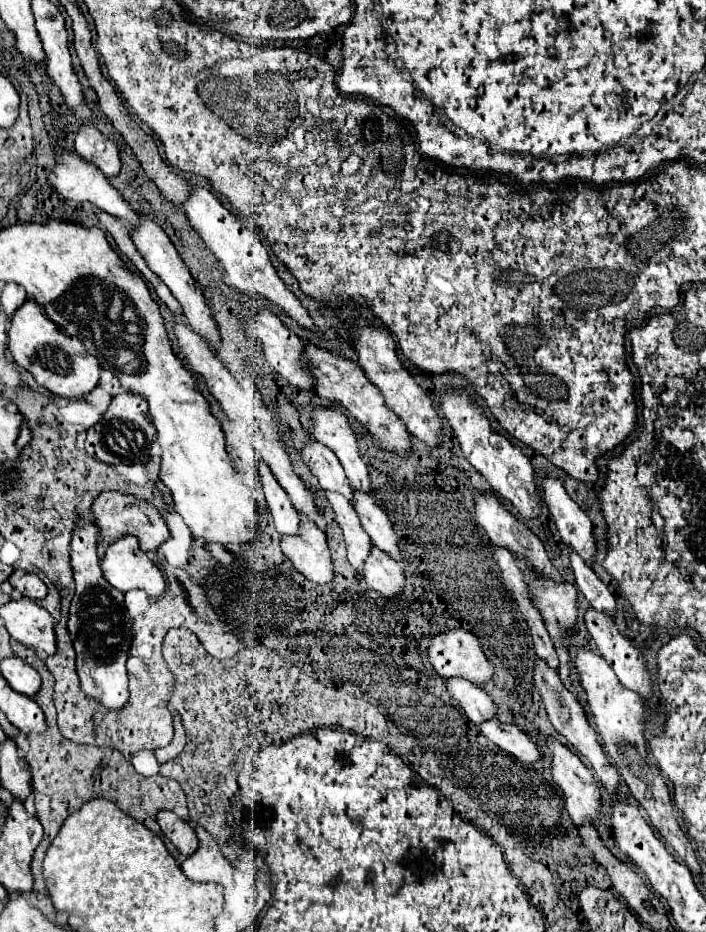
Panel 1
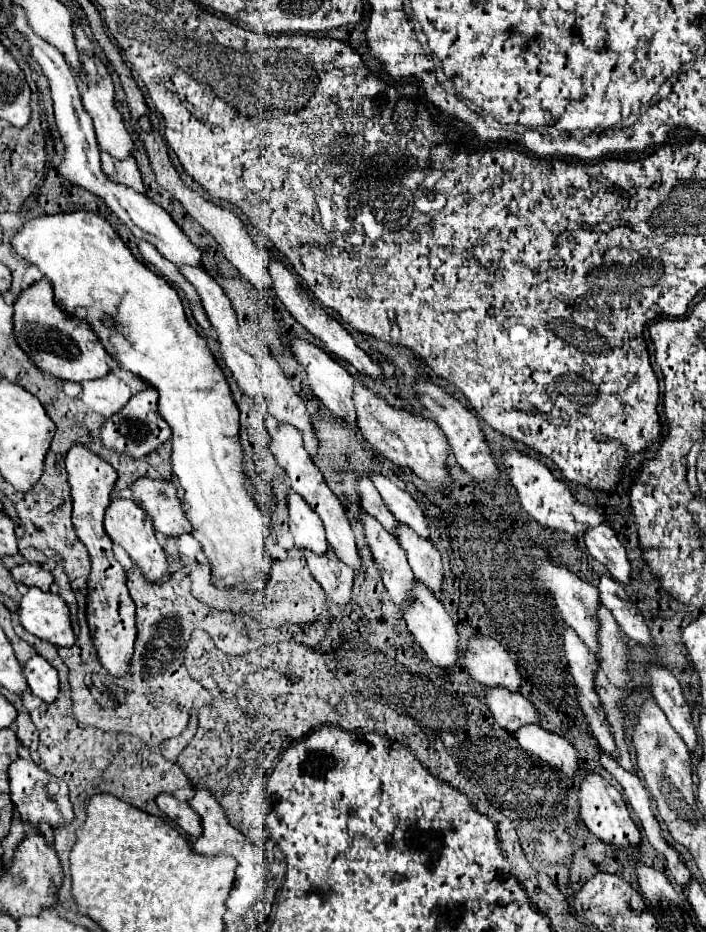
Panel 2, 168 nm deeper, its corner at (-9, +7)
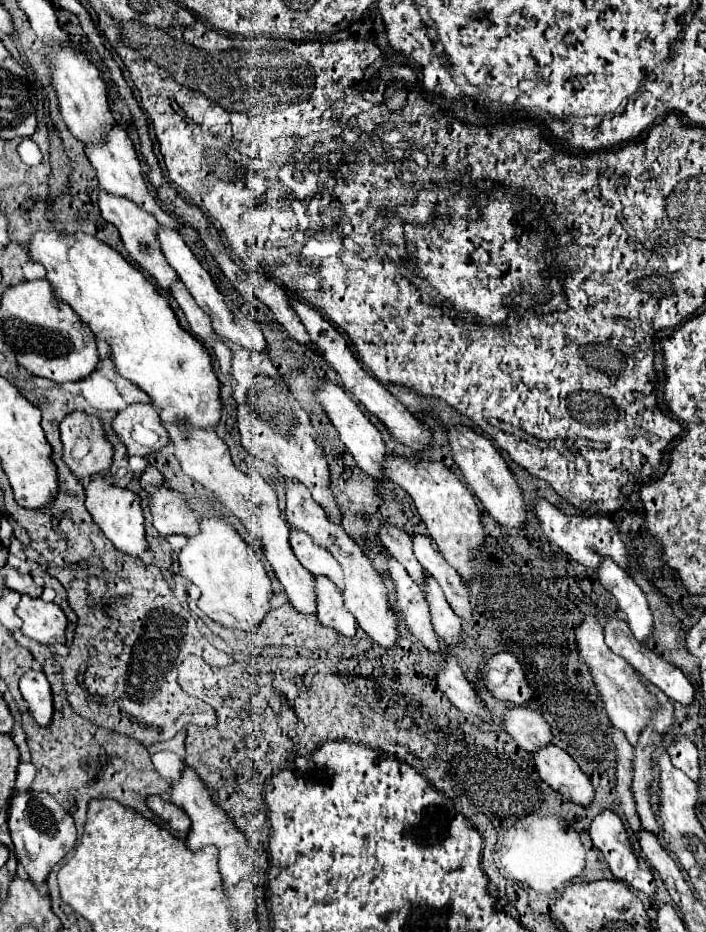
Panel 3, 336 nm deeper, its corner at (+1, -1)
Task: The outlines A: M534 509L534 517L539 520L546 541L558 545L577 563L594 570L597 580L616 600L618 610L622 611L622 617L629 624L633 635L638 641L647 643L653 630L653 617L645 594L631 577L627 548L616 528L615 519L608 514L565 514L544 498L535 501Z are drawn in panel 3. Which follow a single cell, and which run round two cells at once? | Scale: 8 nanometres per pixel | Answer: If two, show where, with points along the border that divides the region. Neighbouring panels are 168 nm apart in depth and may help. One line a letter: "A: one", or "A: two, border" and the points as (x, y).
A: two, border (594, 570), (605, 556), (610, 556), (625, 571), (629, 572)

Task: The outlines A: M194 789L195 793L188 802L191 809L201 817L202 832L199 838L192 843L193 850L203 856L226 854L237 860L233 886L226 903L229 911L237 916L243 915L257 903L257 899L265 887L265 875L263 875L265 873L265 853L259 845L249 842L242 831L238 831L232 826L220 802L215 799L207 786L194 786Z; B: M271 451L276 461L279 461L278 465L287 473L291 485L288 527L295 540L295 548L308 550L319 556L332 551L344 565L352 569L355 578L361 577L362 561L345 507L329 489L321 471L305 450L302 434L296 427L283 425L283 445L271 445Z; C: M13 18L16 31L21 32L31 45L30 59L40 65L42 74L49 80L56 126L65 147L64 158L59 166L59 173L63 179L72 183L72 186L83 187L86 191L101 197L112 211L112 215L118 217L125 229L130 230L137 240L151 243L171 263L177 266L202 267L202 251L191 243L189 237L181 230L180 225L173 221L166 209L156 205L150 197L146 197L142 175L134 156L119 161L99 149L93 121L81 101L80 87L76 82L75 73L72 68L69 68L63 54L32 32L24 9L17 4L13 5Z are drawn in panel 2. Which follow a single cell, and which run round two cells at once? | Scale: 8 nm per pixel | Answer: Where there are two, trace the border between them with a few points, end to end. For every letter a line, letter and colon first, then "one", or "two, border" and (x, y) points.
A: one
B: two, border (291, 490), (294, 490), (319, 518), (323, 526), (327, 546), (330, 550)
C: two, border (100, 150), (100, 170), (114, 182), (124, 184), (145, 195)

